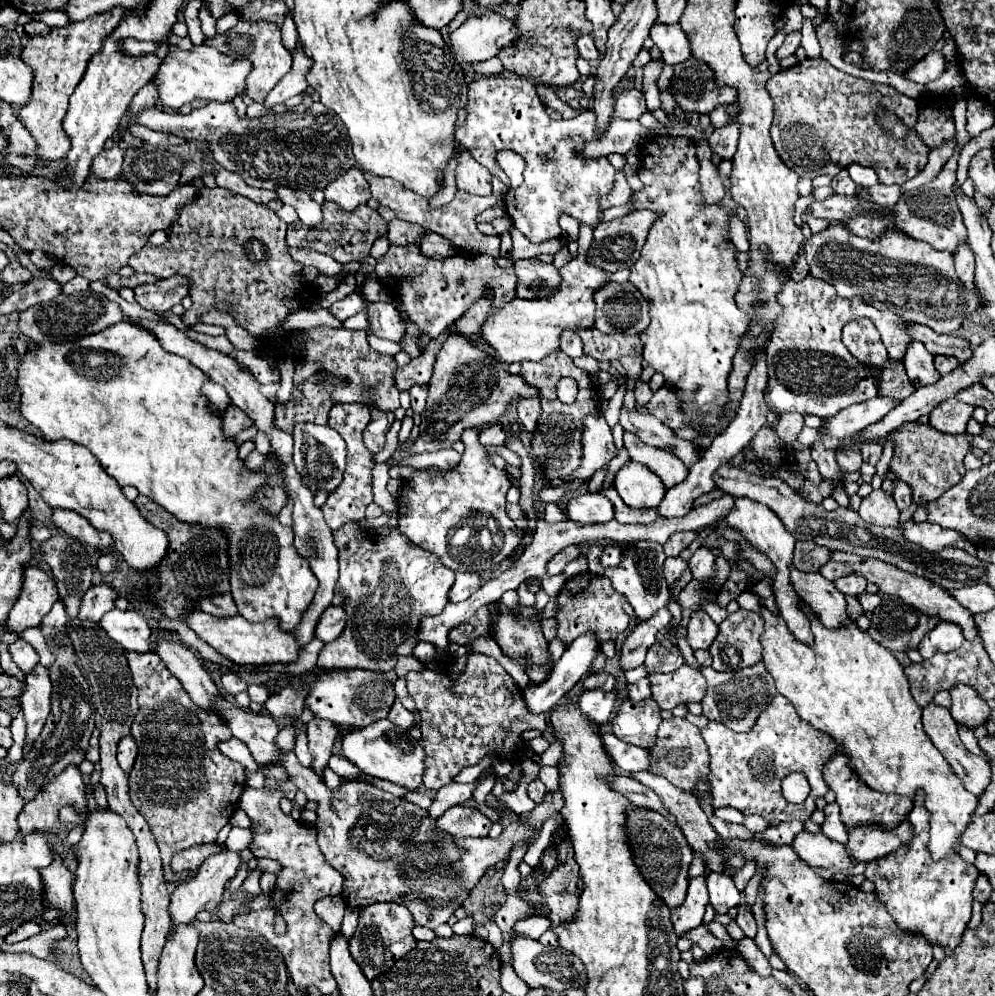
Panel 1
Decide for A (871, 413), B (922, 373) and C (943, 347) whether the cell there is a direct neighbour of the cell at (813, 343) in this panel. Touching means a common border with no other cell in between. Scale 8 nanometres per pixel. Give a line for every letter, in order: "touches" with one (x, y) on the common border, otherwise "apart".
A: touches (850, 406)
B: touches (906, 350)
C: touches (907, 330)

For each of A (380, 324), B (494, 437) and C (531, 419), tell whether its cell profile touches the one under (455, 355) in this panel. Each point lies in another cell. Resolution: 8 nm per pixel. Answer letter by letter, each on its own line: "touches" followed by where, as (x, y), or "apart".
A: apart
B: touches (489, 424)
C: touches (527, 398)

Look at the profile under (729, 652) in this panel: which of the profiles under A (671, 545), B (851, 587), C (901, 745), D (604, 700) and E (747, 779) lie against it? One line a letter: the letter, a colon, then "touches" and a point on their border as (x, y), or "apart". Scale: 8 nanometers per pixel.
A: apart
B: apart
C: touches (761, 635)
D: apart
E: apart

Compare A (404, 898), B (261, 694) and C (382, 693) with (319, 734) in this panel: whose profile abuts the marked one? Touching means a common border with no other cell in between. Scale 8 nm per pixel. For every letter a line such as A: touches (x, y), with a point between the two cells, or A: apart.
A: touches (315, 773)
B: apart
C: touches (325, 719)

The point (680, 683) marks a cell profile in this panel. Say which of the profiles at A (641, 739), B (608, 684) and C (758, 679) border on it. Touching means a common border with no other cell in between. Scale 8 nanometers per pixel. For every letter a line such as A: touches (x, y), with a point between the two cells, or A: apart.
A: touches (656, 703)
B: apart
C: touches (706, 683)

